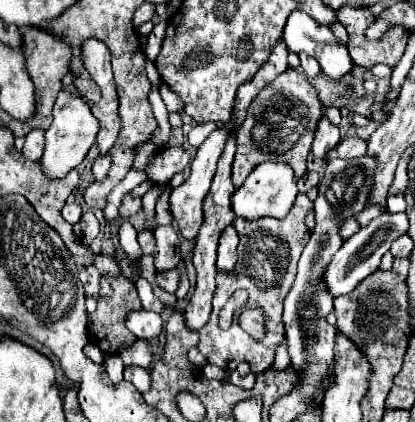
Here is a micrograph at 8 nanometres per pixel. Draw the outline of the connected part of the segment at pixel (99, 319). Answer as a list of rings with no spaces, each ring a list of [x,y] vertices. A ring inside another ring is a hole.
[[[101,275],[101,291],[99,291],[99,299],[97,299],[97,311],[89,313],[87,317],[89,317],[89,331],[95,337],[95,341],[103,353],[109,353],[109,355],[121,353],[135,341],[135,335],[125,327],[125,321],[123,321],[131,309],[141,309],[141,301],[137,299],[135,285],[123,275],[117,275],[117,277]],[[99,331],[105,335],[103,339],[101,339]]]

